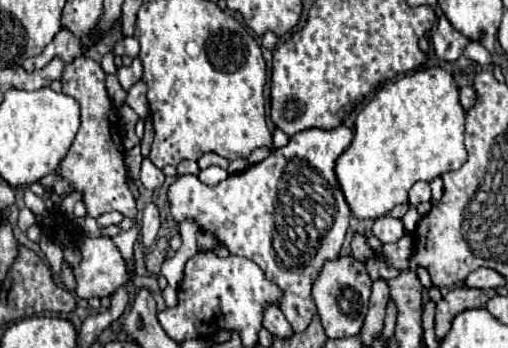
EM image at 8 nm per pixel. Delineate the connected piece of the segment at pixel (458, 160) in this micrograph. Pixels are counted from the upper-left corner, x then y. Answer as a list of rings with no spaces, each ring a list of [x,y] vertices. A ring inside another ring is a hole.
[[[441,67],[419,69],[403,79],[387,83],[377,91],[373,101],[357,115],[355,137],[351,147],[337,159],[337,179],[345,199],[359,219],[377,219],[387,215],[395,205],[409,203],[407,193],[417,181],[433,181],[447,171],[459,169],[467,161],[463,143],[465,109],[459,103],[459,87],[453,75]]]

